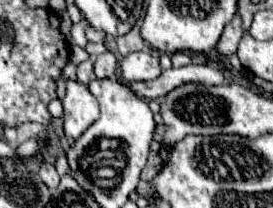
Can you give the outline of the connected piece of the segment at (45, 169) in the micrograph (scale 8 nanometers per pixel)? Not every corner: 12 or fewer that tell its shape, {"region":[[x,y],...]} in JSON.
{"region":[[41,163],[39,177],[49,189],[57,189],[59,173],[51,163]]}

